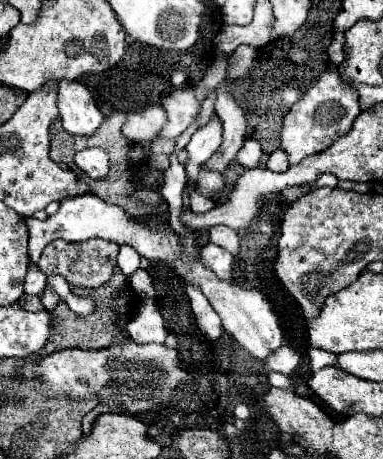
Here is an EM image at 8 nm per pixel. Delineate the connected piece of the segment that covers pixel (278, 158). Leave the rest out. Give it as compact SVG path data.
M279 148L279 150L275 150L275 152L269 156L267 168L269 168L269 170L273 170L273 172L287 172L289 162L287 162L287 156L285 156L285 152L283 152L281 148Z

